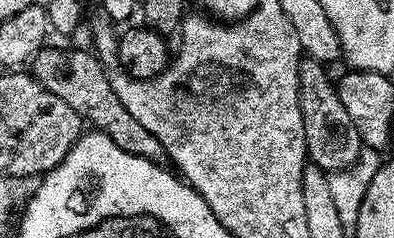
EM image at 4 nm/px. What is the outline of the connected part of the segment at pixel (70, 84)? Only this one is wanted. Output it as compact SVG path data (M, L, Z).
M44 46L29 64L30 74L34 75L37 82L45 85L49 93L57 93L65 105L72 107L94 130L109 136L113 145L121 145L125 153L133 153L151 163L162 164L165 156L161 141L157 141L157 137L153 137L153 133L149 133L149 129L139 124L133 113L121 105L117 93L113 93L108 68L100 63L98 55L90 50L62 51L59 47L51 46Z

